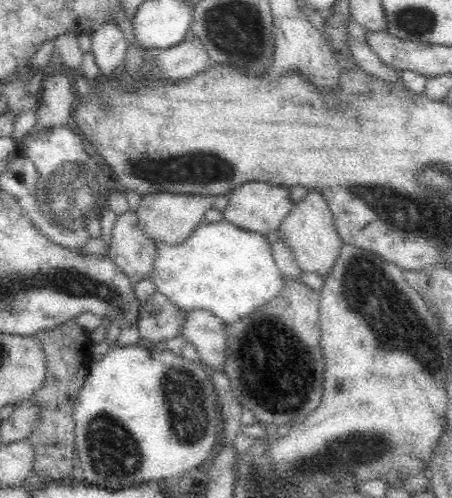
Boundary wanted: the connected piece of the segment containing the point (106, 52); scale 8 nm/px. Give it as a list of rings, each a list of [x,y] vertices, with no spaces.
[[[118,25],[100,26],[92,36],[91,52],[100,74],[110,74],[124,61],[126,49],[130,47]]]

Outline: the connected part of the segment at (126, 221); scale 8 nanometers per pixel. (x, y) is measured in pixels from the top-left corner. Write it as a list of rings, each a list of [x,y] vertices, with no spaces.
[[[126,210],[124,214],[117,216],[107,254],[134,285],[138,284],[140,280],[150,277],[150,272],[154,270],[154,243],[146,238],[142,230],[139,229],[134,211]]]

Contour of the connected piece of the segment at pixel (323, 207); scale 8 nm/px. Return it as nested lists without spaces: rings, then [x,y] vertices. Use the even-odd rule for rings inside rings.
[[[309,191],[301,201],[294,202],[290,214],[287,214],[278,229],[278,240],[283,239],[287,242],[301,272],[313,272],[323,281],[326,280],[342,250],[343,240],[335,229],[331,210],[322,194],[318,191]]]

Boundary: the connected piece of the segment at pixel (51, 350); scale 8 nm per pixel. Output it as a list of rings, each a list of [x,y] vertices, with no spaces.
[[[68,320],[52,328],[34,334],[34,339],[42,344],[46,356],[47,374],[43,388],[35,392],[28,401],[41,407],[41,418],[27,439],[34,448],[35,462],[32,474],[48,475],[51,480],[61,482],[72,475],[72,461],[75,451],[74,410],[81,387],[85,384],[92,364],[92,342],[88,332],[78,326],[75,320]]]

